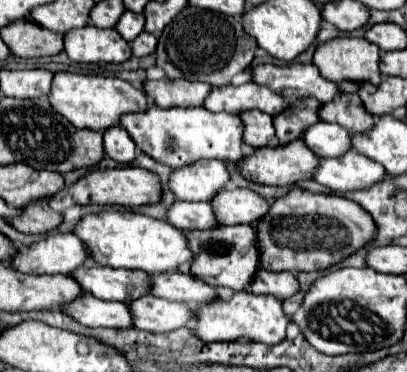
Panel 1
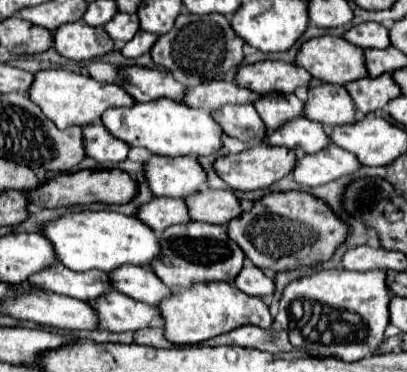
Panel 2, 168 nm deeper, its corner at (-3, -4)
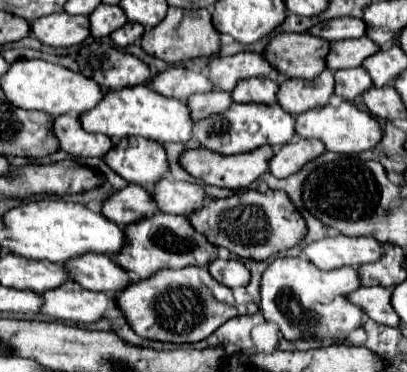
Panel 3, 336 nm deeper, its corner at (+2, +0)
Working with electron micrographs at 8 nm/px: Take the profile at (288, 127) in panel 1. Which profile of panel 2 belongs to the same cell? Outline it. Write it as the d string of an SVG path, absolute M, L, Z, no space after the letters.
M295 94L285 96L259 96L259 104L253 104L267 128L275 130L281 124L301 116L303 102Z

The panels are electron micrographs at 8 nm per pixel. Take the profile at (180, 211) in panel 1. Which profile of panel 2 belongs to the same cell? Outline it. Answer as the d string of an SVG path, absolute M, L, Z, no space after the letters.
M151 198L147 204L141 204L137 210L137 220L153 228L155 234L163 232L163 228L169 228L173 224L185 224L189 222L187 206L183 200L171 200L171 198Z

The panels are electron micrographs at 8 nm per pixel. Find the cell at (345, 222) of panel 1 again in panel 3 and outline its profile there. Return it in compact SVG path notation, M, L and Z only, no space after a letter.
M242 190L230 198L208 200L206 208L200 208L194 216L190 216L190 222L198 228L198 232L210 236L210 240L214 240L220 248L256 262L264 262L282 250L298 246L308 232L302 214L294 208L284 190L266 190L264 194L258 190Z

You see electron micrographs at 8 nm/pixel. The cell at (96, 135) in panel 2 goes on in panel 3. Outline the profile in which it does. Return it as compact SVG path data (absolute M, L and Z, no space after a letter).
M58 116L54 132L58 136L60 148L76 158L102 158L114 148L114 142L108 136L86 132L78 116Z

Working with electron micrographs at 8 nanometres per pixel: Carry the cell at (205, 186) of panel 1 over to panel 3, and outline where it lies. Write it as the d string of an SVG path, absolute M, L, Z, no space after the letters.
M134 136L134 140L118 140L116 148L110 150L104 160L124 180L146 188L154 186L170 172L166 148L150 140L138 140L138 136Z

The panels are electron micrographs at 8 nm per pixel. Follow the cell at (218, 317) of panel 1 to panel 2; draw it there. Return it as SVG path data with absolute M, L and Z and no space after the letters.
M229 282L193 284L183 292L171 292L171 296L157 308L163 320L163 336L177 346L201 344L241 324L255 324L265 330L269 330L273 324L269 308L261 302L261 298L251 298Z

